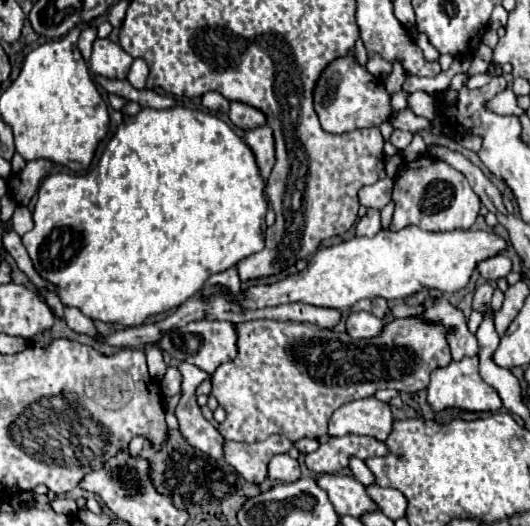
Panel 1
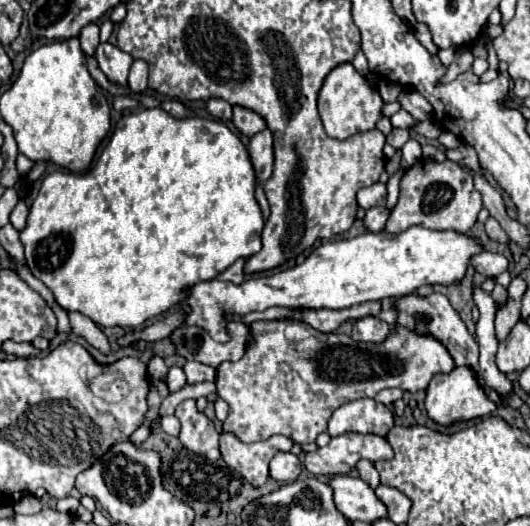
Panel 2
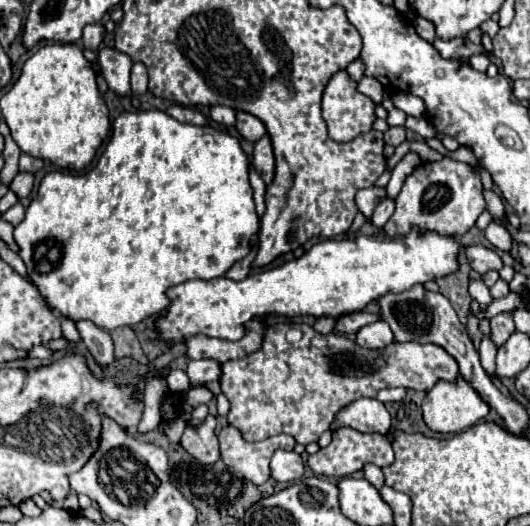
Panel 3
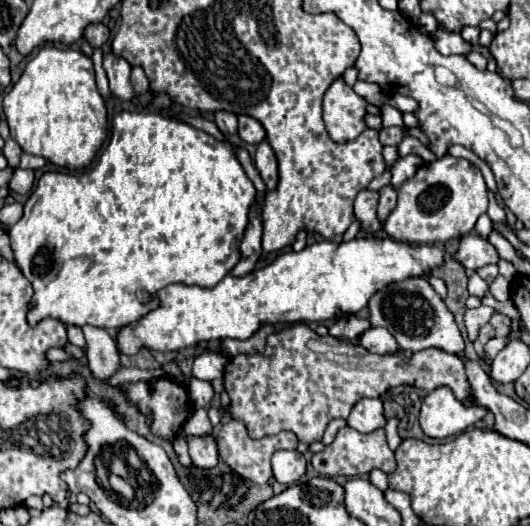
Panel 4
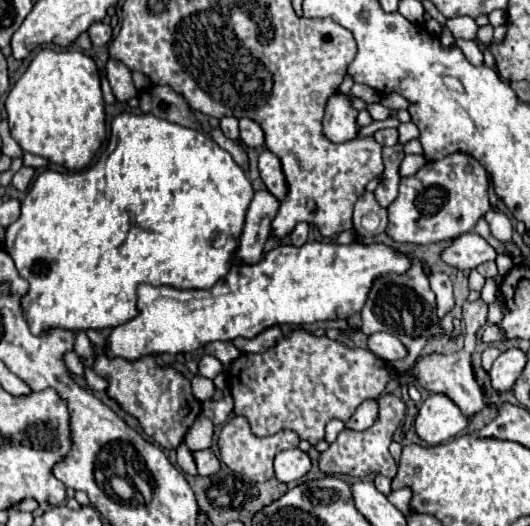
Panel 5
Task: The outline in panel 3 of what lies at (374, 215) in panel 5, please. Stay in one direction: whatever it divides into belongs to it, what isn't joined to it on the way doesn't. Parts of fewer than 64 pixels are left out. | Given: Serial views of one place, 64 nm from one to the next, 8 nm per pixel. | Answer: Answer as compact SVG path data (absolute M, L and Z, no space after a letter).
M370 186L370 188L364 188L364 190L360 190L360 192L356 194L356 206L358 206L358 210L360 210L366 218L370 218L370 216L372 216L372 210L376 208L376 204L378 204L380 200L384 200L384 198L386 198L386 190L384 190L384 188Z

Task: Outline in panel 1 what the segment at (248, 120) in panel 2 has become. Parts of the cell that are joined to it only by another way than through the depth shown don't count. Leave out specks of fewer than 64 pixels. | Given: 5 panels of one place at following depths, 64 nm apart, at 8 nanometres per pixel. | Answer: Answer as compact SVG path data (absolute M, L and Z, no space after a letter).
M232 102L228 116L230 116L232 124L240 126L242 130L250 130L250 128L266 124L266 116L258 108L248 106L244 102Z

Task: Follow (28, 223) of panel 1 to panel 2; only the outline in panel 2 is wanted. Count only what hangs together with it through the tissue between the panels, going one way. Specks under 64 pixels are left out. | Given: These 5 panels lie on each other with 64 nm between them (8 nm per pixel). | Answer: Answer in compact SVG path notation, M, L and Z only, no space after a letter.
M20 200L20 202L16 204L16 208L12 210L12 214L10 214L10 224L12 224L16 230L20 230L20 228L24 228L26 218L28 218L28 206L24 204L24 200Z

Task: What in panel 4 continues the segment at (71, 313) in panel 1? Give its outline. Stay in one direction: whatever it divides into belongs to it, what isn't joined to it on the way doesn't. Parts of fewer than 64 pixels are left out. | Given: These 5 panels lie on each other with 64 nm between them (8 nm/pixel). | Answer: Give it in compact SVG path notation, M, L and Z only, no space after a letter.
M88 324L82 326L82 332L86 338L86 356L90 362L90 370L98 378L112 378L120 370L120 360L110 334Z

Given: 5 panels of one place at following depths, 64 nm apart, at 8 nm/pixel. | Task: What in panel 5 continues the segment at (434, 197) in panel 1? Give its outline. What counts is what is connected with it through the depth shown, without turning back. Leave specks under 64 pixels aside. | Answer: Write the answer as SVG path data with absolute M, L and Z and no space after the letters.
M456 152L442 160L426 162L414 176L400 180L400 194L388 208L386 234L396 242L442 242L470 232L488 210L486 170L476 158Z

